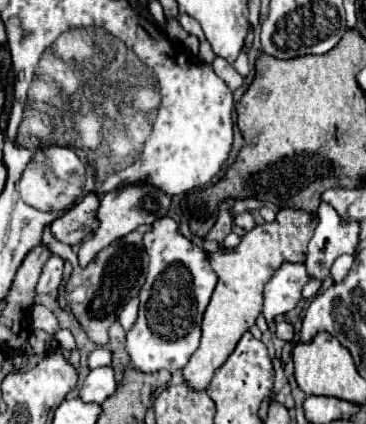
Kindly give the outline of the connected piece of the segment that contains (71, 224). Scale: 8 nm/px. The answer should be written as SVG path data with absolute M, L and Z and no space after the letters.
M95 193L85 195L81 203L77 203L69 211L65 211L65 215L57 217L51 223L53 237L67 245L81 243L87 235L91 235L97 229L97 217L95 217L97 207L99 207L97 195Z

